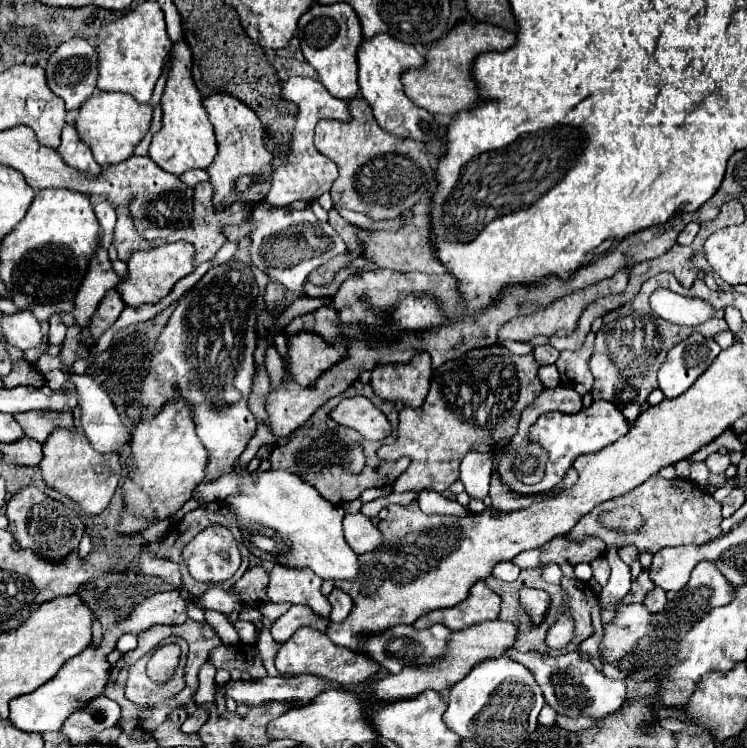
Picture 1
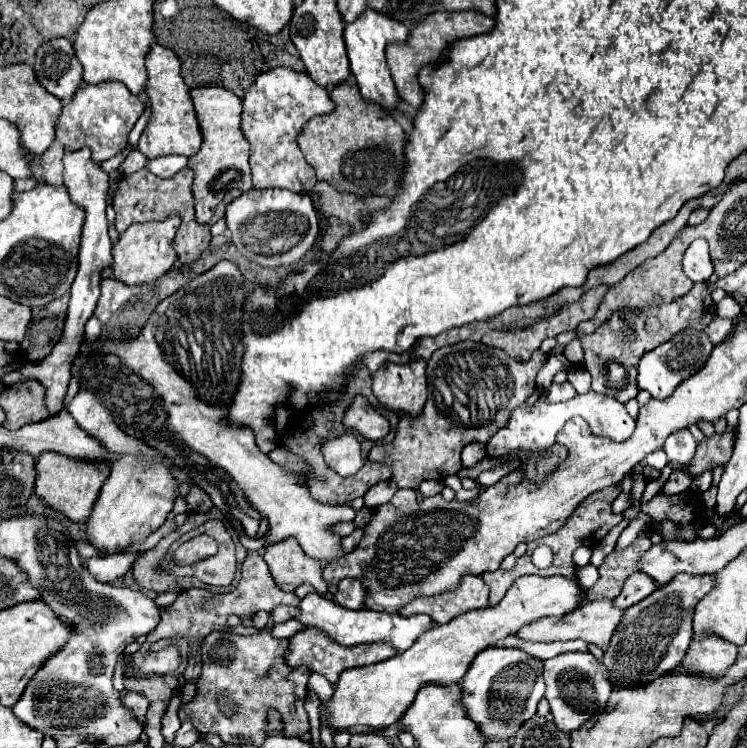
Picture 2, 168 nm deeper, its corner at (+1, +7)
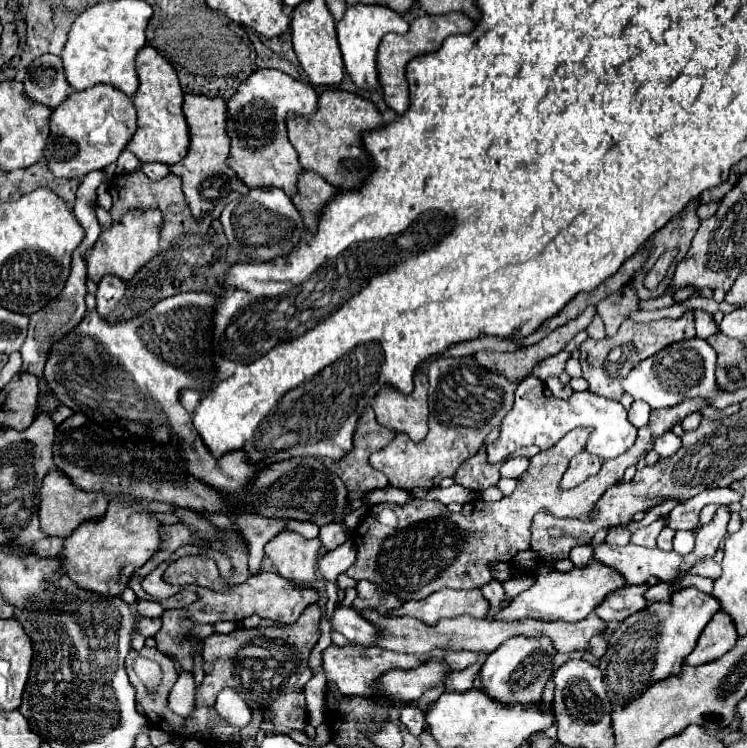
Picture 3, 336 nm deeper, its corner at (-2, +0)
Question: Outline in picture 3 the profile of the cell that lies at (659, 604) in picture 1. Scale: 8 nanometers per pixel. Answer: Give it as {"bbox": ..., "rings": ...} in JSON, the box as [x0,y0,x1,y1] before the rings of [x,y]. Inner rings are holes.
{"bbox":[595,583,649,623],"rings":[[[643,583],[643,585],[627,585],[617,591],[611,591],[603,599],[603,603],[595,609],[597,617],[603,619],[605,623],[621,623],[629,615],[647,607],[647,599],[643,597],[647,587],[649,585]]]}

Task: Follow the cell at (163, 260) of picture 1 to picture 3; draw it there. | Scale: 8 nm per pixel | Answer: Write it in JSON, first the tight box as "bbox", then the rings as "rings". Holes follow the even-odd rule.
{"bbox":[85,209,163,283],"rings":[[[133,209],[127,211],[119,223],[113,223],[109,229],[101,229],[101,235],[97,243],[85,251],[85,263],[87,263],[87,277],[93,283],[99,283],[103,275],[117,275],[123,281],[129,281],[147,259],[155,257],[159,253],[159,229],[163,225],[163,217],[155,209]]]}

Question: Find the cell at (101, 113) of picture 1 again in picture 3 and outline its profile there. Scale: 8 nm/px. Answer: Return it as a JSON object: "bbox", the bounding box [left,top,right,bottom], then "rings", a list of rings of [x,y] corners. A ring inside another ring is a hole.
{"bbox":[45,85,137,179],"rings":[[[95,85],[73,91],[63,105],[51,111],[49,143],[45,147],[47,167],[55,177],[83,179],[89,171],[103,169],[117,161],[127,141],[135,133],[137,115],[131,99],[111,85]]]}

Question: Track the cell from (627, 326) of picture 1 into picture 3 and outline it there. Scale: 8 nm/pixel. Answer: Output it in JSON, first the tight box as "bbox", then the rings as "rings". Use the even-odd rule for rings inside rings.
{"bbox":[579,311,695,401],"rings":[[[687,311],[681,319],[659,319],[653,323],[633,323],[633,321],[623,321],[619,331],[613,337],[605,337],[601,341],[587,339],[579,347],[579,361],[583,367],[583,377],[589,383],[589,391],[607,399],[619,401],[623,395],[621,389],[621,379],[643,359],[655,355],[657,351],[665,349],[667,345],[681,341],[681,339],[691,339],[695,337],[695,325],[693,325],[693,313]]]}

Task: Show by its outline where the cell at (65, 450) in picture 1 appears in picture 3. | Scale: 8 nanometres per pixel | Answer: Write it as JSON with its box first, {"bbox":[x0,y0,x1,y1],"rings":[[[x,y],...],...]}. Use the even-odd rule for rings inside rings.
{"bbox":[39,471,107,537],"rings":[[[51,471],[45,475],[41,491],[39,491],[41,503],[39,503],[39,521],[41,521],[41,531],[49,537],[67,537],[71,531],[75,531],[81,523],[85,521],[95,521],[101,519],[107,511],[107,495],[103,493],[85,493],[81,491],[67,475],[61,471]]]}

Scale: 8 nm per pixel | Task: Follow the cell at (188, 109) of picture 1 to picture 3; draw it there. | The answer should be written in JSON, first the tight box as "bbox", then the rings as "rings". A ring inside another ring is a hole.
{"bbox":[127,45,189,165],"rings":[[[145,45],[137,53],[135,67],[139,77],[139,89],[133,95],[133,105],[137,109],[137,131],[127,143],[127,149],[143,163],[145,161],[159,161],[165,165],[177,163],[187,153],[187,143],[189,143],[189,131],[181,111],[183,91],[177,79],[177,71],[151,45]]]}

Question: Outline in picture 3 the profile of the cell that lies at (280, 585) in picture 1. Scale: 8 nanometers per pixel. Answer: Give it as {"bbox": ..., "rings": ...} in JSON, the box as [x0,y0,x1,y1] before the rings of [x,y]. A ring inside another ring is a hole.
{"bbox":[265,531,319,585],"rings":[[[281,531],[265,545],[265,555],[273,561],[279,575],[297,585],[315,585],[319,537],[305,539],[293,531]]]}

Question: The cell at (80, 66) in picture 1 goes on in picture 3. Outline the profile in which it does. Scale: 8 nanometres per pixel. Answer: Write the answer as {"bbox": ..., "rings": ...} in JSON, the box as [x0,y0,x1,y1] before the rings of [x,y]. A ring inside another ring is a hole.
{"bbox":[23,53,71,109],"rings":[[[51,53],[37,57],[27,67],[23,87],[29,99],[47,105],[51,109],[59,107],[71,93],[71,87],[63,75],[63,63],[57,55]]]}

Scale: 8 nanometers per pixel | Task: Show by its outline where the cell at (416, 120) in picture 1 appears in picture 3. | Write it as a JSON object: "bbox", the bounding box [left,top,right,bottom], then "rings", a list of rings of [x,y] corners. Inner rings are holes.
{"bbox":[337,5,407,91],"rings":[[[351,5],[345,11],[345,17],[337,23],[337,39],[339,39],[339,49],[343,53],[343,63],[345,63],[345,71],[349,73],[349,77],[353,79],[353,83],[365,91],[377,89],[379,87],[379,79],[377,79],[377,47],[379,41],[385,33],[399,33],[403,35],[407,31],[407,21],[393,9],[383,7],[383,5]]]}

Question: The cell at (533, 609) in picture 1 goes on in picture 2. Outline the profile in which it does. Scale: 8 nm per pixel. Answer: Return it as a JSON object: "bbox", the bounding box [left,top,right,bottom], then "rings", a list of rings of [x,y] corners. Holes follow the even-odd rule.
{"bbox":[322,576,578,732],"rings":[[[522,576],[510,586],[506,596],[496,606],[460,614],[448,624],[434,626],[432,630],[424,632],[424,636],[420,636],[406,652],[396,654],[394,658],[364,668],[344,670],[334,684],[332,698],[322,702],[322,722],[334,732],[346,732],[358,724],[374,730],[384,730],[400,720],[404,708],[412,704],[420,686],[428,682],[442,686],[458,684],[480,650],[494,646],[498,640],[518,634],[520,628],[540,618],[564,616],[564,612],[572,612],[574,608],[578,608],[578,602],[578,584],[564,576]]]}

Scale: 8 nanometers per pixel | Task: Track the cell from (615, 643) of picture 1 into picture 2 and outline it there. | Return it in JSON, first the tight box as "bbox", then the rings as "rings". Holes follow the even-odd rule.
{"bbox":[516,598,624,648],"rings":[[[602,598],[596,602],[588,602],[580,608],[576,608],[574,612],[568,612],[562,618],[544,618],[544,620],[536,620],[528,626],[524,626],[516,636],[524,638],[524,640],[534,640],[534,642],[556,642],[556,640],[584,640],[588,644],[596,644],[598,648],[608,648],[608,642],[612,638],[612,634],[616,632],[620,620],[624,616],[624,610],[620,610],[614,600],[610,598]]]}

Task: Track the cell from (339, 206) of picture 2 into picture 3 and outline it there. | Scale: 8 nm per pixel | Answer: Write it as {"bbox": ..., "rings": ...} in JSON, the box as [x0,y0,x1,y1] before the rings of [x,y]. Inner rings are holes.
{"bbox":[291,171,335,231],"rings":[[[303,171],[303,173],[299,173],[297,193],[291,197],[291,201],[299,209],[305,225],[311,231],[315,231],[323,205],[333,197],[335,197],[335,187],[331,187],[327,181],[323,181],[317,173]]]}

